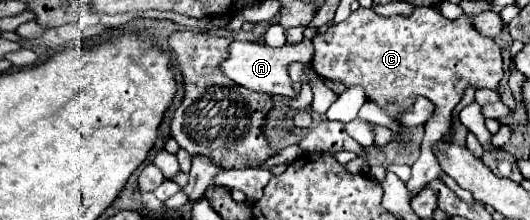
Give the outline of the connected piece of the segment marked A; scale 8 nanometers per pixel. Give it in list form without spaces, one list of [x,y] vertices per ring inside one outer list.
[[[235,40],[229,46],[229,58],[221,64],[221,70],[225,76],[235,80],[237,84],[255,90],[255,92],[267,92],[287,98],[297,98],[297,90],[293,88],[293,80],[289,78],[289,66],[293,62],[311,62],[313,58],[313,44],[311,40],[303,40],[299,44],[285,44],[281,48],[271,48],[267,44],[255,44],[255,42],[239,42]]]

